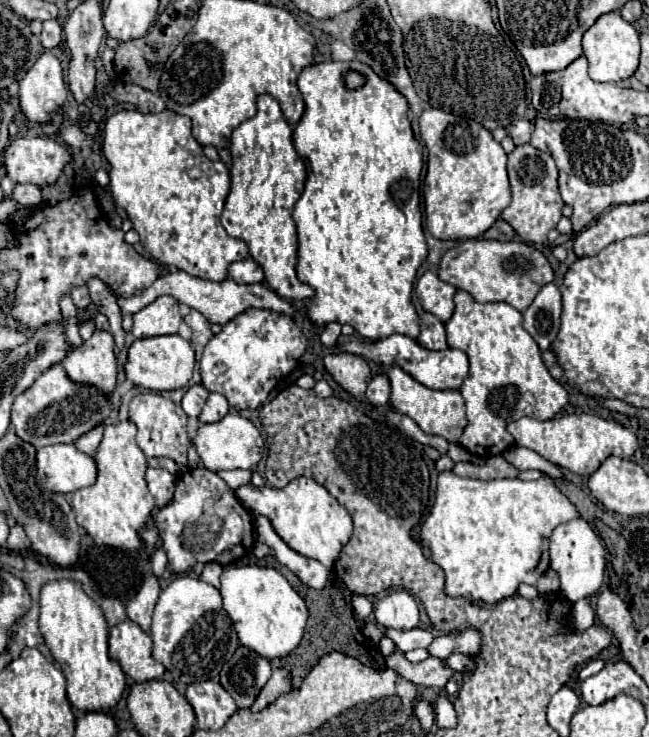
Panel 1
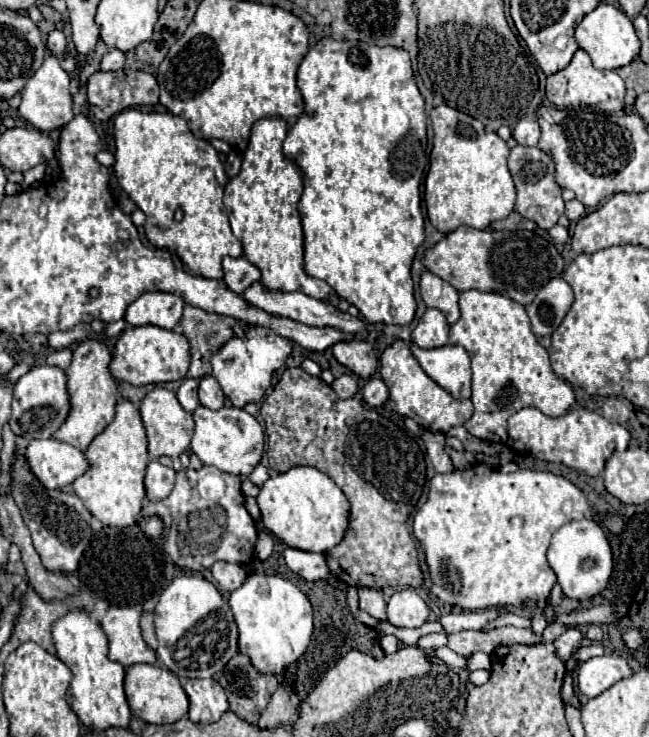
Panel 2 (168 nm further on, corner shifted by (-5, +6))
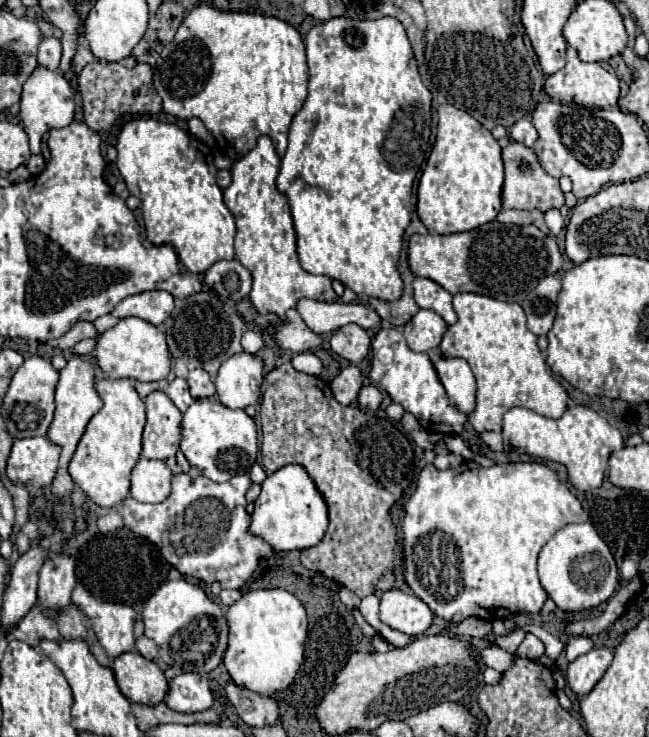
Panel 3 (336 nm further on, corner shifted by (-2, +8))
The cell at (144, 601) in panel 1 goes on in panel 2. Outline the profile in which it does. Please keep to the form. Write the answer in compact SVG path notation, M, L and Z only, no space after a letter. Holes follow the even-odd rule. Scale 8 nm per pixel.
M145 613L145 615L141 617L141 633L143 633L145 643L155 651L155 649L157 649L157 637L155 637L155 629L153 629L153 615L151 615L151 613Z

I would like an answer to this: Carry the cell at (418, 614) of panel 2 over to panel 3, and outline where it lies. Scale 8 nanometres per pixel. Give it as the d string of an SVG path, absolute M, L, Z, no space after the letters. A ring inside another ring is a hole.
M392 589L380 599L380 619L392 629L418 637L432 625L432 611L416 595Z

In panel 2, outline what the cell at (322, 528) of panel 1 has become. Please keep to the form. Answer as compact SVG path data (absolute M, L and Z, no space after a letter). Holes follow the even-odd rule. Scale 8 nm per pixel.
M291 467L285 473L269 477L257 495L261 523L287 547L325 553L333 549L347 531L349 505L343 491L325 473L315 467Z

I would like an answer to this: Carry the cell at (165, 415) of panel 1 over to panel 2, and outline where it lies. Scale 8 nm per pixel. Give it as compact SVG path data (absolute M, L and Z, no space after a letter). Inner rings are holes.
M163 387L153 389L141 401L139 411L141 411L143 425L147 429L151 459L157 459L157 457L163 457L163 455L177 457L177 455L181 455L183 451L189 449L189 443L191 443L191 437L193 437L193 417L191 417L191 413L187 413L179 405L179 401L177 401L177 397L175 397L173 391L163 389Z

